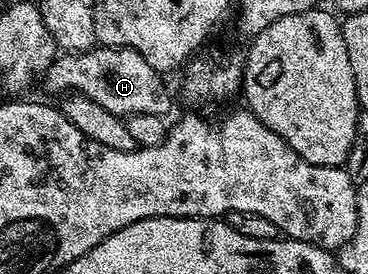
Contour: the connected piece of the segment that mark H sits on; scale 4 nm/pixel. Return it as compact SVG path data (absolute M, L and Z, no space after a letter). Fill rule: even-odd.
M97 45L90 51L60 53L42 76L48 91L86 95L98 101L102 109L121 117L138 113L154 113L167 116L172 107L172 95L164 84L165 76L155 71L146 57L129 47L105 47Z

